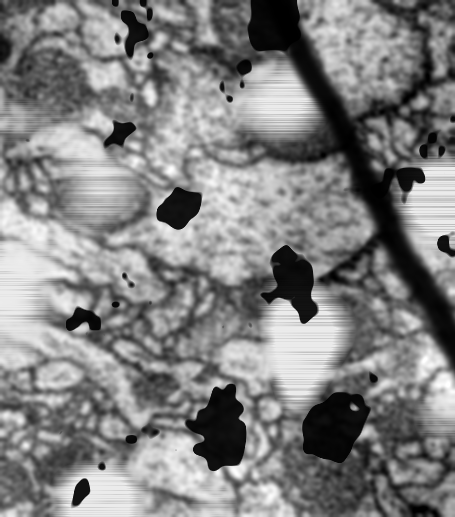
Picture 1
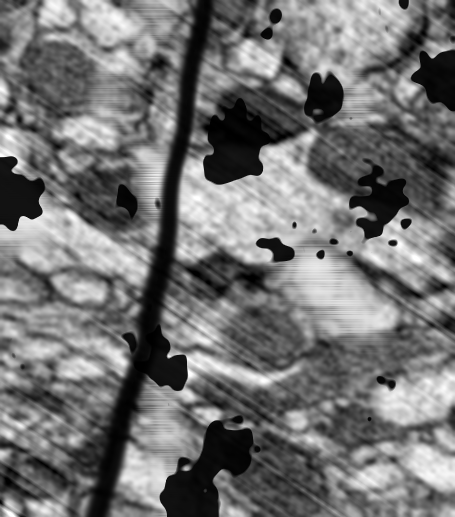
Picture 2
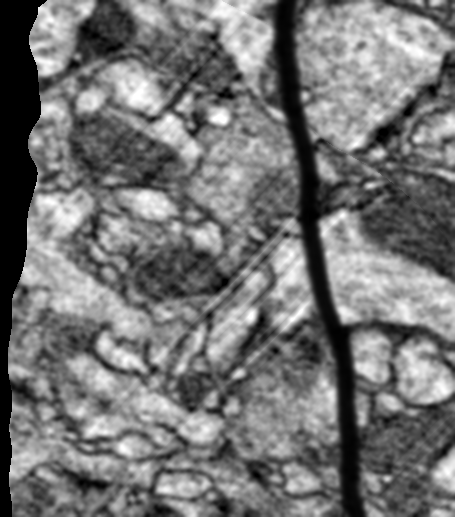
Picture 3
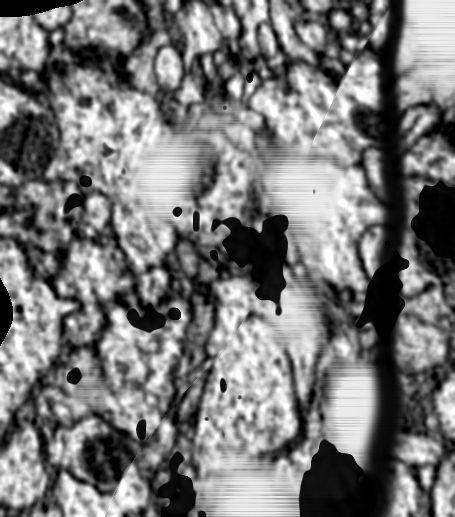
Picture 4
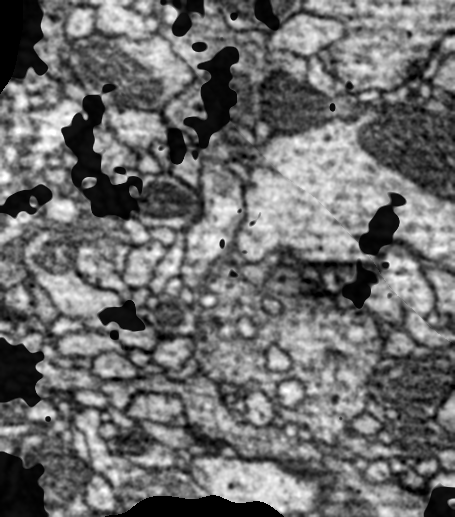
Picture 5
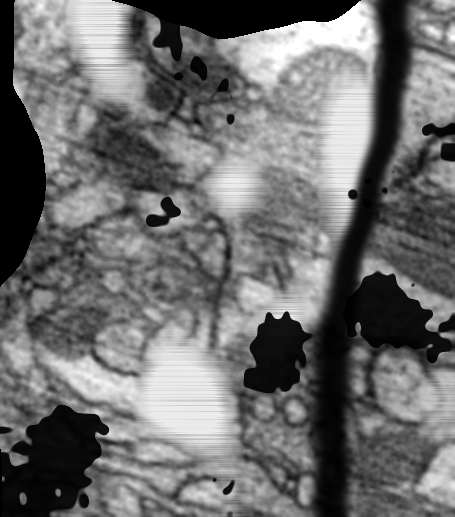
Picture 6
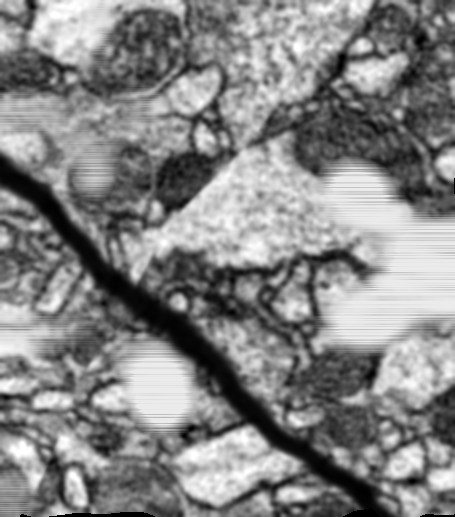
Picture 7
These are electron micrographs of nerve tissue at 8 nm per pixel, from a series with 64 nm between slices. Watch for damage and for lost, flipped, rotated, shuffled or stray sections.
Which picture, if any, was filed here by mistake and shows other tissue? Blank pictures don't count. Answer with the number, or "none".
4

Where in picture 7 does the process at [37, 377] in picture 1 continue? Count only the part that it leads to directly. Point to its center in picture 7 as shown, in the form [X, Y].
[57, 400]

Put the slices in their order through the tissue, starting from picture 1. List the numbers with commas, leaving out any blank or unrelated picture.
1, 2, 3, 5, 6, 7

